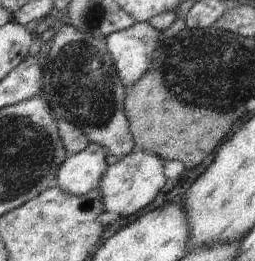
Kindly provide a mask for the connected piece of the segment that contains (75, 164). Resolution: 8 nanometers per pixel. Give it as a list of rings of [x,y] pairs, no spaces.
[[[89,143],[85,150],[70,155],[61,166],[58,186],[63,192],[75,196],[85,196],[99,188],[105,172],[109,170],[106,157],[107,150],[101,144]]]

